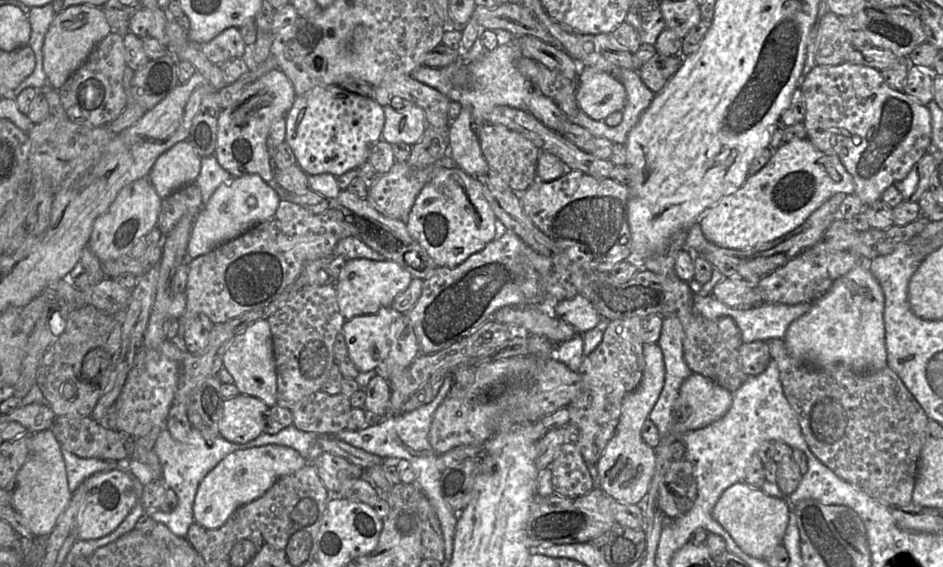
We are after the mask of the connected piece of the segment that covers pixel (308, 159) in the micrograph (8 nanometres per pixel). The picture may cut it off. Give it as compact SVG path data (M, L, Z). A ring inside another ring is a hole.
M339 85L317 86L304 95L297 96L286 114L286 137L297 164L308 175L330 173L340 176L367 162L371 148L382 140L386 122L384 107L374 99L350 92Z

